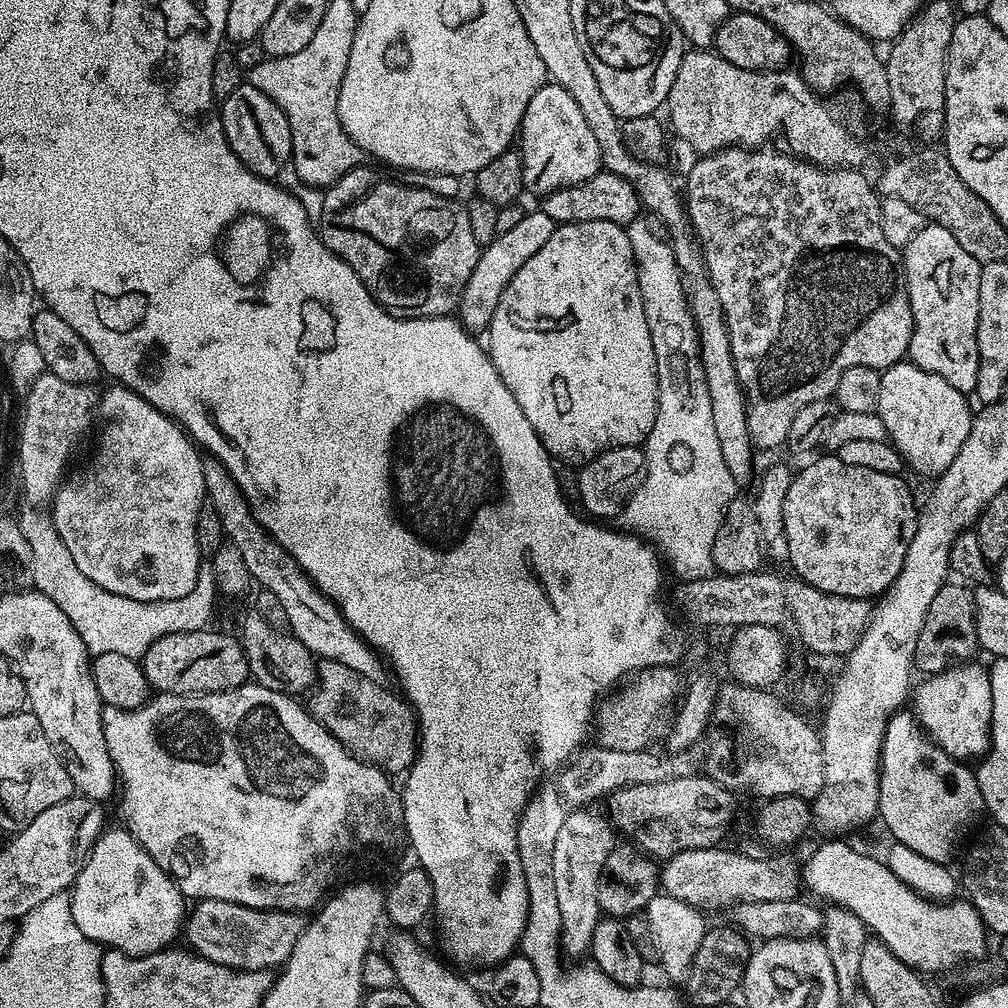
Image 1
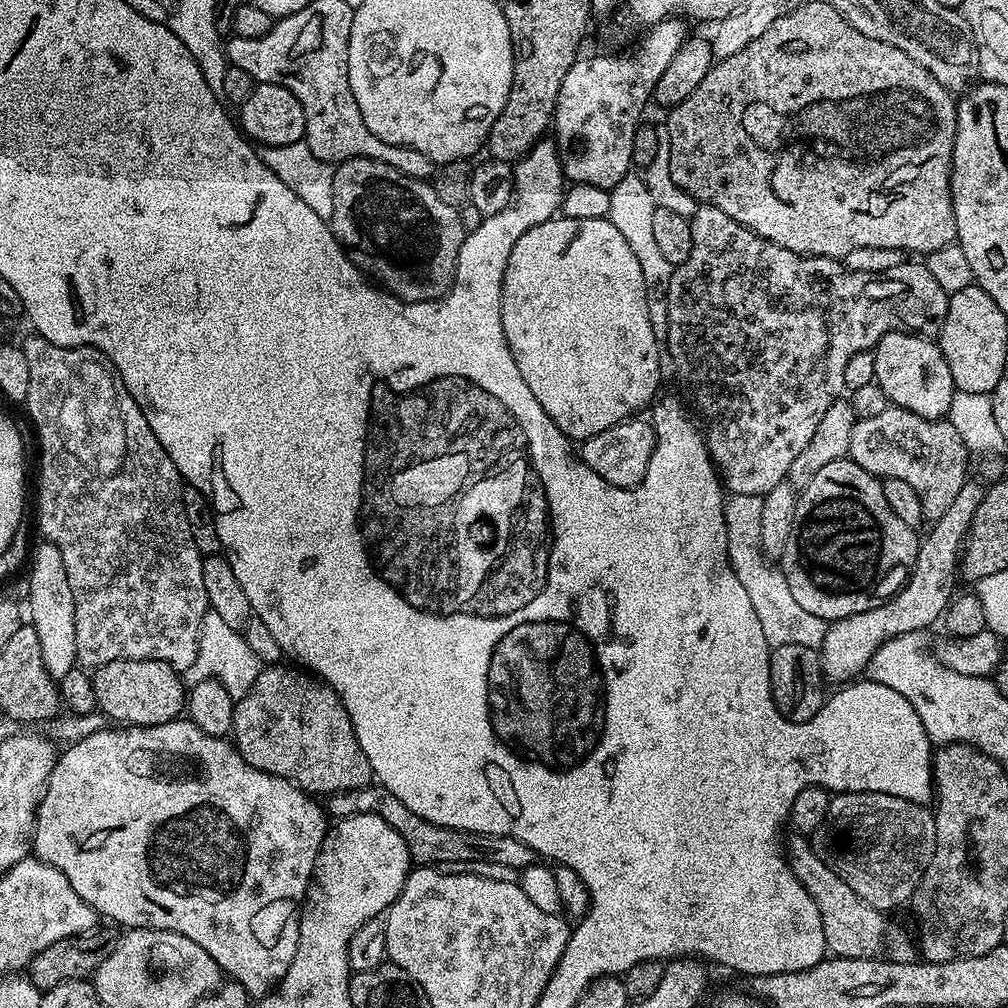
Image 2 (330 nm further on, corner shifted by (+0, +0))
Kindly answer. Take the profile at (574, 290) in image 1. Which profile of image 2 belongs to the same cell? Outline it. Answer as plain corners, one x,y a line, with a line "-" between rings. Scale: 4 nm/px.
561,215
526,230
518,242
514,242
514,250
510,250
510,258
506,262
504,281
500,287
500,317
502,330
508,343
510,354
518,366
518,374
530,386
530,394
538,398
538,406
562,430
569,441
583,442
606,430
623,420
633,419
637,414
649,407
657,399
656,391
660,388
660,352
662,356
661,341
654,334
650,326
648,313
648,299
646,298
646,282
642,278
642,266
638,266
638,258
634,258
634,250
630,250
630,242
618,226
614,226
607,218
570,218

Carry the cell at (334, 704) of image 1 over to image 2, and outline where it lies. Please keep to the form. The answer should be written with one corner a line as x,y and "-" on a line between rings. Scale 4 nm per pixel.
261,667
252,689
235,701
231,735
238,751
250,766
283,780
291,780
297,788
309,794
353,792
369,787
374,780
372,767
354,734
352,716
340,701
339,694
307,671
284,667

